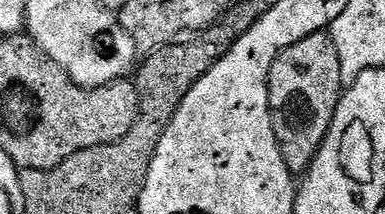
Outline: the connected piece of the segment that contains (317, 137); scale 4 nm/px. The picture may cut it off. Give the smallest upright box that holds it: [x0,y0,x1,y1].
[266,31,344,176]

